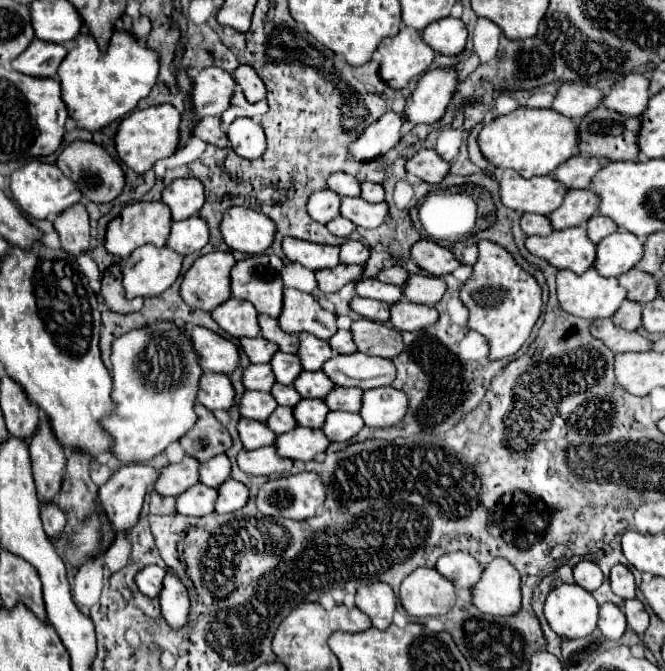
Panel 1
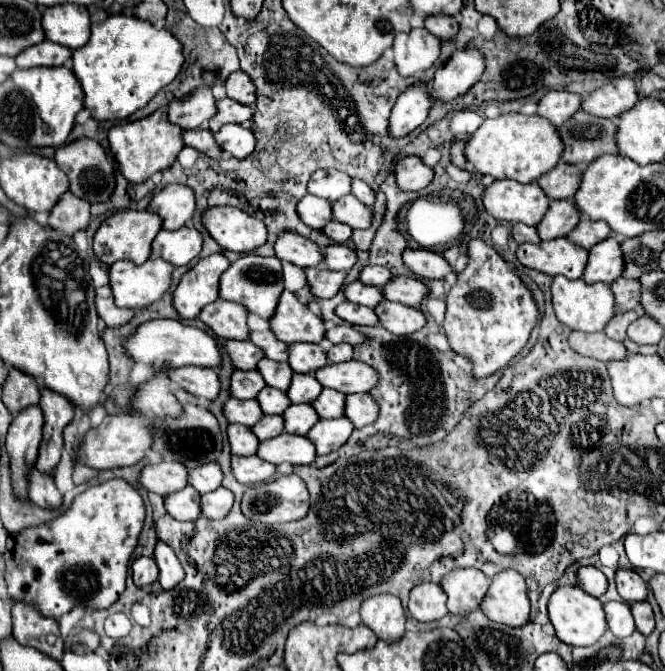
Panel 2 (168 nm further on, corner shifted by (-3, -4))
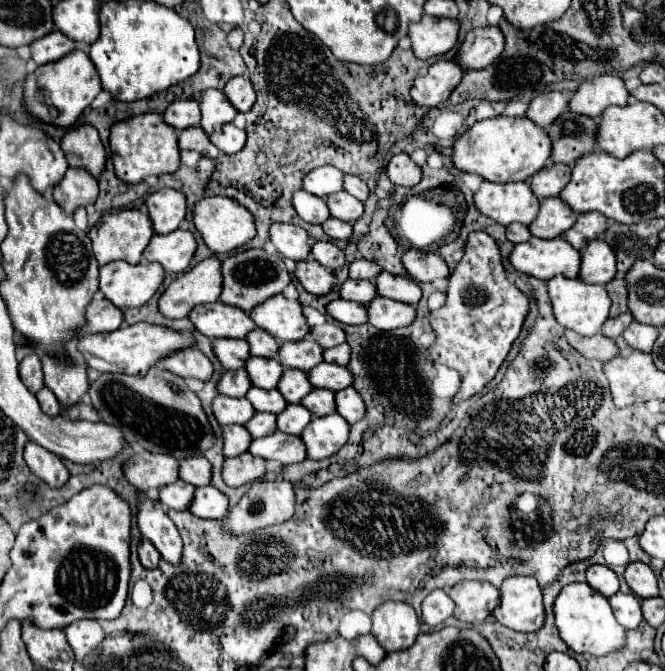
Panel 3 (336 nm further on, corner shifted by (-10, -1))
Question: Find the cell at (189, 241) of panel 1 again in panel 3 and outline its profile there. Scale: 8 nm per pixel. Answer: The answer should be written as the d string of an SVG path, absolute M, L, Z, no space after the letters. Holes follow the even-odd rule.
M176 229L168 235L154 235L144 249L146 261L156 261L166 273L182 273L188 269L190 259L196 251L196 239L190 231Z

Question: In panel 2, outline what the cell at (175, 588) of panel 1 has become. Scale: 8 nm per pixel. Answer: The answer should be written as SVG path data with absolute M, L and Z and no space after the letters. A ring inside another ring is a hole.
M161 540L155 546L155 562L159 566L159 584L163 590L173 590L185 578L185 570L175 552Z

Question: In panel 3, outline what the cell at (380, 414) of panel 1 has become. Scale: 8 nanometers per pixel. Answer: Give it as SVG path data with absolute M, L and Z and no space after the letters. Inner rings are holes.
M346 387L336 393L336 411L352 425L364 417L364 403L362 397L358 397L358 391L354 387Z

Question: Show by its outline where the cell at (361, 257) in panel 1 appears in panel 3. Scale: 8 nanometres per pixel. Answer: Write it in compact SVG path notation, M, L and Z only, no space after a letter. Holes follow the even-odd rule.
M316 241L314 245L312 245L312 257L322 265L322 267L326 267L326 269L330 269L330 271L338 271L344 263L346 263L346 259L344 259L344 253L334 245L334 243L330 243L330 241Z

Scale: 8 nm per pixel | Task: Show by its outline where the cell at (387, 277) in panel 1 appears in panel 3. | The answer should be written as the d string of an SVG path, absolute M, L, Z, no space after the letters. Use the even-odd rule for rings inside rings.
M356 257L350 263L350 277L352 279L374 279L380 271L382 269L374 261L368 261L364 257Z

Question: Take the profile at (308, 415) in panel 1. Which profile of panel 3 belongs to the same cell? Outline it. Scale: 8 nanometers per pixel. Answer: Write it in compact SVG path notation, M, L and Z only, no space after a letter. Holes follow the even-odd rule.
M288 405L282 413L276 415L276 425L282 433L290 433L290 435L300 435L302 429L310 423L312 415L306 407L302 405Z

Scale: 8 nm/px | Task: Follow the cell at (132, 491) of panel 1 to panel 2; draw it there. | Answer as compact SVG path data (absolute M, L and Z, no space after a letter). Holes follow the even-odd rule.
M123 478L91 486L79 494L71 508L53 520L53 524L41 524L35 528L23 528L23 532L11 534L5 550L5 582L9 584L9 596L29 604L39 604L39 610L51 618L59 618L71 608L85 604L89 610L109 608L125 590L125 576L129 558L137 546L145 520L145 504L135 486Z

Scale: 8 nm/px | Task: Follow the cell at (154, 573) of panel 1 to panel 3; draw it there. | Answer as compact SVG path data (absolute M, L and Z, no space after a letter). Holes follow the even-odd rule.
M148 539L140 541L138 555L140 555L140 563L148 569L154 569L154 565L158 565L158 561L160 561L160 553L156 551L156 547Z

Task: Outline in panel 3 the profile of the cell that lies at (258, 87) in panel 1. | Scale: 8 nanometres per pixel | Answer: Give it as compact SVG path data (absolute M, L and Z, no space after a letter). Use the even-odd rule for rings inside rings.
M232 77L226 83L226 87L222 89L222 93L234 105L234 109L240 113L246 113L248 109L252 109L254 101L256 101L256 93L246 77Z

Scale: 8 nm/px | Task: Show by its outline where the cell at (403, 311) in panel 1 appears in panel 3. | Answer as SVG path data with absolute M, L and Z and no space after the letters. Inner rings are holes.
M374 297L366 305L366 313L368 313L368 323L382 331L408 327L416 317L414 307L410 307L406 303L398 303L394 299L386 299L386 297L384 299Z

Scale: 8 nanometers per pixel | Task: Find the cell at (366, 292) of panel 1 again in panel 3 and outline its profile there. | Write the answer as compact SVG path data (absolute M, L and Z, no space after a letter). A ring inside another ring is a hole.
M346 279L340 285L340 297L346 301L356 301L362 305L368 305L376 295L374 283L368 279Z

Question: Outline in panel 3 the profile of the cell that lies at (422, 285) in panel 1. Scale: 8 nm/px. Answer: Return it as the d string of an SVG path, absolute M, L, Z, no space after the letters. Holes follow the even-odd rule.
M382 271L374 283L376 283L376 295L388 297L400 303L416 305L422 297L420 285L410 277L396 277L396 275L390 275L388 271Z

